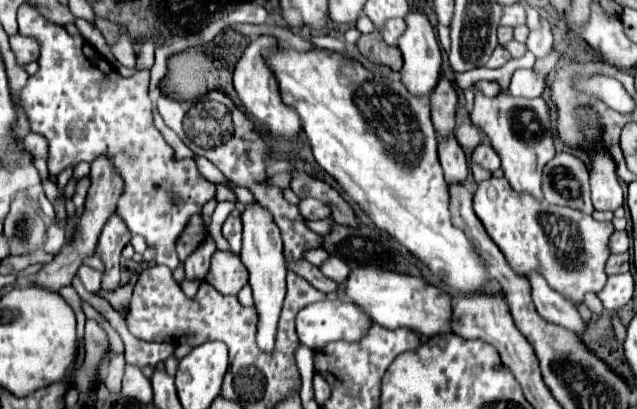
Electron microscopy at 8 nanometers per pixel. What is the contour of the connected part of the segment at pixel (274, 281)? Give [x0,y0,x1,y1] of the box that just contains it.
[240,202,286,352]

